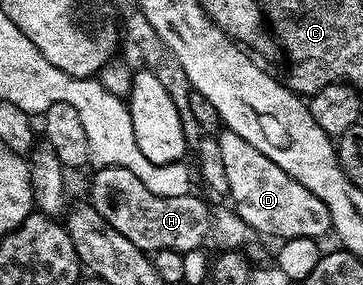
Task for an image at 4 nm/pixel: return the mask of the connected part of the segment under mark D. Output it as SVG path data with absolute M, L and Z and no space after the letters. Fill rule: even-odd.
M228 131L216 134L220 153L223 155L224 170L227 171L227 182L230 183L228 196L233 197L232 208L258 233L276 239L290 237L320 238L324 229L330 228L329 208L322 203L303 183L291 179L287 171L279 171L267 155L255 151L247 139Z

